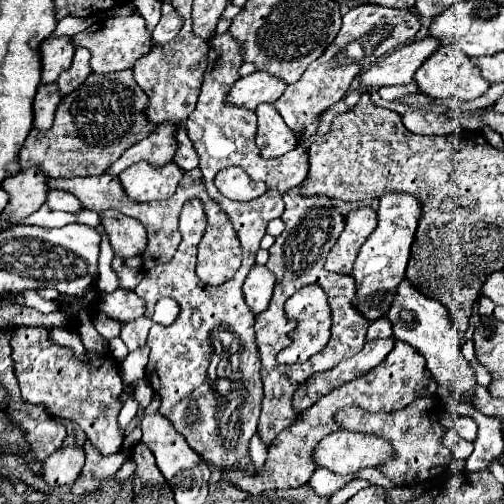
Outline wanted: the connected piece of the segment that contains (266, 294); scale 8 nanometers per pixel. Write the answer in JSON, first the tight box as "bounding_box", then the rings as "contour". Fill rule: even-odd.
{"bounding_box":[243,265,275,315],"contour":[[[255,265],[249,271],[243,285],[243,293],[245,293],[247,305],[255,311],[255,315],[267,309],[271,301],[273,285],[275,285],[275,275],[271,275],[271,271],[265,265]]]}

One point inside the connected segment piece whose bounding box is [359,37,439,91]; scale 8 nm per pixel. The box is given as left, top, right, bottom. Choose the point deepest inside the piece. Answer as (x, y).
(398, 68)

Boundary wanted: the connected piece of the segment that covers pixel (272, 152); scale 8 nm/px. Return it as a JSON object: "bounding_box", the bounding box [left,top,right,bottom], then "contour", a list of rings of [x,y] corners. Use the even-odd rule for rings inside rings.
{"bounding_box":[255,105,297,159],"contour":[[[259,105],[255,109],[257,115],[257,147],[265,159],[285,155],[291,151],[297,141],[293,131],[285,125],[283,117],[273,105]]]}

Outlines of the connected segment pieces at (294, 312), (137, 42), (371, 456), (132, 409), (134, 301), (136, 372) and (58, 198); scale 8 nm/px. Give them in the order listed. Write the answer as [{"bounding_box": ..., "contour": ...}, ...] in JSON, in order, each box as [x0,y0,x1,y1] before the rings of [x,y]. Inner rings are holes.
[{"bounding_box":[285,285,331,355],"contour":[[[309,285],[291,295],[285,303],[285,315],[299,325],[309,325],[305,331],[293,331],[293,343],[289,349],[303,349],[301,355],[315,355],[321,351],[331,335],[331,311],[327,307],[327,295],[319,285]]]},{"bounding_box":[73,13,151,73],"contour":[[[133,13],[129,17],[111,17],[101,21],[101,25],[95,25],[79,35],[73,37],[75,47],[87,47],[91,51],[91,69],[95,73],[113,73],[123,69],[133,69],[135,61],[147,55],[151,51],[151,35],[147,31],[147,23],[139,13]]]},{"bounding_box":[315,429,393,475],"contour":[[[339,429],[327,435],[315,449],[317,467],[325,467],[337,475],[355,475],[365,467],[379,467],[387,463],[387,459],[393,459],[393,447],[391,443],[387,443],[387,439],[381,439],[377,435],[367,435],[361,431],[347,431],[347,429]]]},{"bounding_box":[119,383,139,429],"contour":[[[125,383],[125,389],[129,391],[129,395],[127,395],[127,401],[123,403],[123,409],[119,413],[119,427],[121,429],[125,429],[131,423],[131,419],[137,415],[137,411],[139,411],[137,401],[135,401],[135,385],[133,383]]]},{"bounding_box":[99,287,146,323],"contour":[[[119,287],[99,299],[99,309],[111,319],[127,323],[144,315],[146,303],[139,299],[139,295],[135,295],[135,291]]]},{"bounding_box":[121,345,149,381],"contour":[[[143,345],[139,349],[135,349],[133,353],[127,355],[127,359],[121,363],[121,379],[123,381],[137,381],[139,377],[145,375],[145,365],[147,365],[147,357],[149,357],[149,347]]]},{"bounding_box":[47,189,83,213],"contour":[[[57,189],[49,191],[47,205],[51,209],[59,209],[59,211],[67,211],[67,213],[83,211],[83,205],[79,205],[79,199],[75,199],[75,195],[71,195],[67,191],[57,191]]]}]

